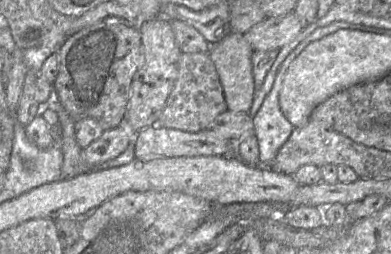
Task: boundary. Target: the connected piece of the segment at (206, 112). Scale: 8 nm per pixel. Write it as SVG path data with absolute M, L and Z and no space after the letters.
M182 53L174 87L156 126L185 132L208 129L211 122L227 110L219 75L208 53Z

